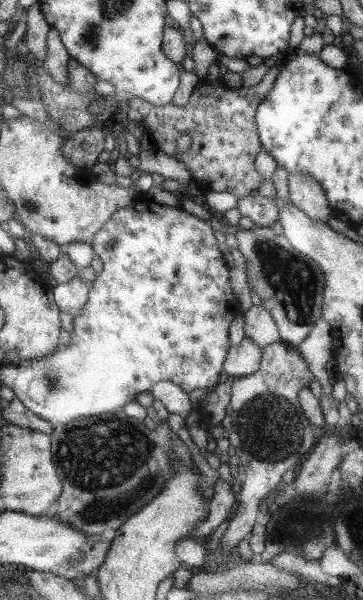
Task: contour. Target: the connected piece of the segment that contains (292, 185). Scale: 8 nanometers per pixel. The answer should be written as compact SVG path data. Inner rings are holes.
M289 174L289 201L312 220L326 222L332 216L329 202L319 184L306 174Z

